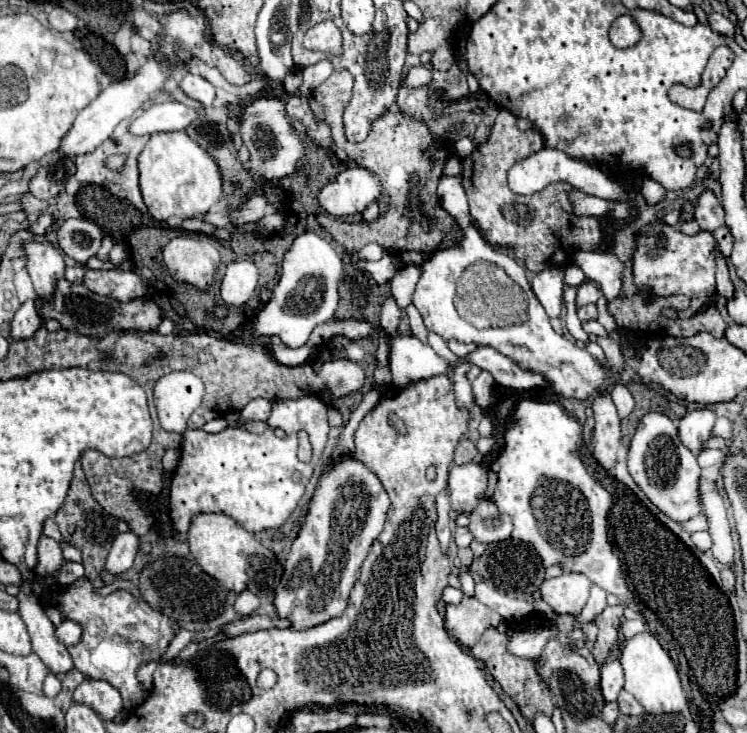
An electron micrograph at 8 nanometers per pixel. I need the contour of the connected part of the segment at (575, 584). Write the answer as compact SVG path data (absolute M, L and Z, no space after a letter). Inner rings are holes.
M563 573L561 577L543 581L541 597L555 613L579 615L589 599L589 587L591 581L581 573Z

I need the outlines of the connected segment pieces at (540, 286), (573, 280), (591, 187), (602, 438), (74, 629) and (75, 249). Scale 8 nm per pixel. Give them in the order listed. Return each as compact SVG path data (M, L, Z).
M561 267L543 269L533 277L531 289L535 297L539 297L539 303L543 305L545 313L551 317L559 317L563 299L563 269Z
M569 265L569 267L565 269L565 285L579 287L579 285L583 285L585 281L587 281L587 277L585 277L585 273L583 273L577 265Z
M541 149L539 153L533 153L531 157L525 157L523 161L517 161L507 171L507 183L509 183L511 191L515 191L519 195L531 195L531 193L543 191L547 185L557 183L557 181L571 183L575 189L579 189L579 191L583 191L587 195L603 197L603 199L609 199L609 201L623 201L625 199L625 191L623 191L623 187L615 179L611 179L609 175L605 175L595 165L585 165L585 163L569 159L559 149Z
M597 395L593 399L595 413L595 429L593 429L593 457L601 467L611 469L615 465L615 453L621 445L621 429L619 415L609 395Z
M71 619L63 621L63 623L57 627L57 639L59 639L61 643L65 643L67 647L79 643L79 641L81 641L81 633L83 633L81 625L75 623L75 621L71 621Z
M67 219L57 229L57 243L65 255L85 265L89 257L95 257L101 247L103 231L87 219Z

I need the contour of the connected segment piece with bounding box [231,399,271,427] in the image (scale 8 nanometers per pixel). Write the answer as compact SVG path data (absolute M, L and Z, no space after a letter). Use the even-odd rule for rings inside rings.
M253 399L249 405L245 405L239 411L239 421L233 421L231 425L243 427L247 421L267 421L271 411L271 401L269 399Z

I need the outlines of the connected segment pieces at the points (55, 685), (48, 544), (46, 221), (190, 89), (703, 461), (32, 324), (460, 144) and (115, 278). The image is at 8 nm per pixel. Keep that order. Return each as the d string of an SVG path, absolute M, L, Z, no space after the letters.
M49 673L49 675L45 677L45 683L43 683L43 693L45 693L47 697L55 697L59 691L61 691L61 681L57 679L57 675Z
M41 535L39 539L39 565L37 565L37 575L45 577L45 575L55 575L59 571L63 563L63 555L61 555L61 547L57 541L53 541L51 537Z
M41 215L35 223L29 225L29 231L33 235L45 235L45 231L49 229L49 225L51 225L51 215Z
M185 73L179 81L179 87L183 89L183 93L187 93L189 97L197 99L199 103L203 103L205 107L209 107L213 103L213 97L215 97L215 87L203 79L203 77L195 77L191 73Z
M705 449L703 453L699 453L697 461L705 469L705 467L711 467L711 465L719 465L723 461L723 457L725 457L723 449Z
M23 307L15 313L15 319L11 323L11 337L15 341L19 339L29 339L33 337L33 333L41 327L41 319L35 311L35 307Z
M463 137L463 139L459 139L455 145L453 145L453 151L455 151L455 155L457 157L467 157L467 155L471 155L471 151L475 149L475 145L473 145L473 141L469 139L469 137Z
M85 271L83 283L97 295L107 295L117 301L131 301L145 295L143 281L133 271Z

